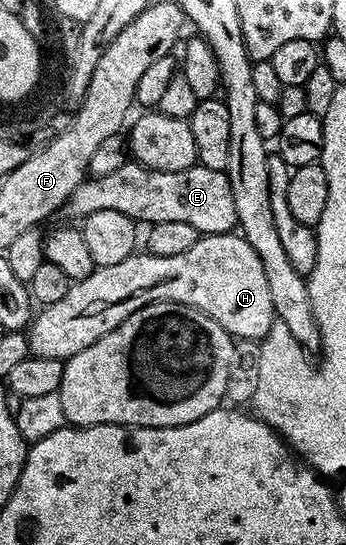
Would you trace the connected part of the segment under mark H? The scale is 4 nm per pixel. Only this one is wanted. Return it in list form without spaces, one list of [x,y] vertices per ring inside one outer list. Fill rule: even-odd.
[[[220,232],[203,235],[196,242],[196,246],[184,250],[184,254],[160,258],[142,250],[124,258],[124,262],[116,262],[116,266],[95,267],[94,272],[88,274],[88,278],[71,283],[68,294],[64,294],[60,302],[45,305],[39,311],[42,313],[33,317],[28,328],[30,351],[40,358],[56,358],[65,362],[80,354],[80,350],[92,346],[92,342],[99,340],[106,332],[116,330],[116,326],[120,326],[124,318],[136,314],[136,310],[156,302],[176,302],[192,306],[208,314],[208,318],[212,318],[225,332],[239,341],[261,341],[276,323],[272,293],[268,290],[268,278],[264,278],[264,262],[260,262],[256,250],[248,246],[241,234]]]

